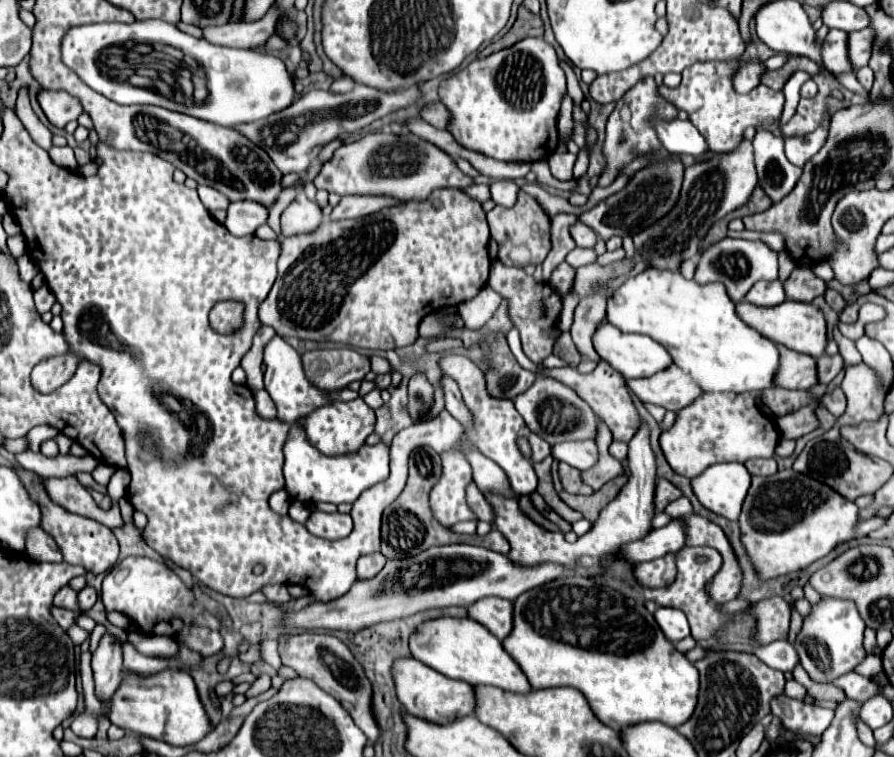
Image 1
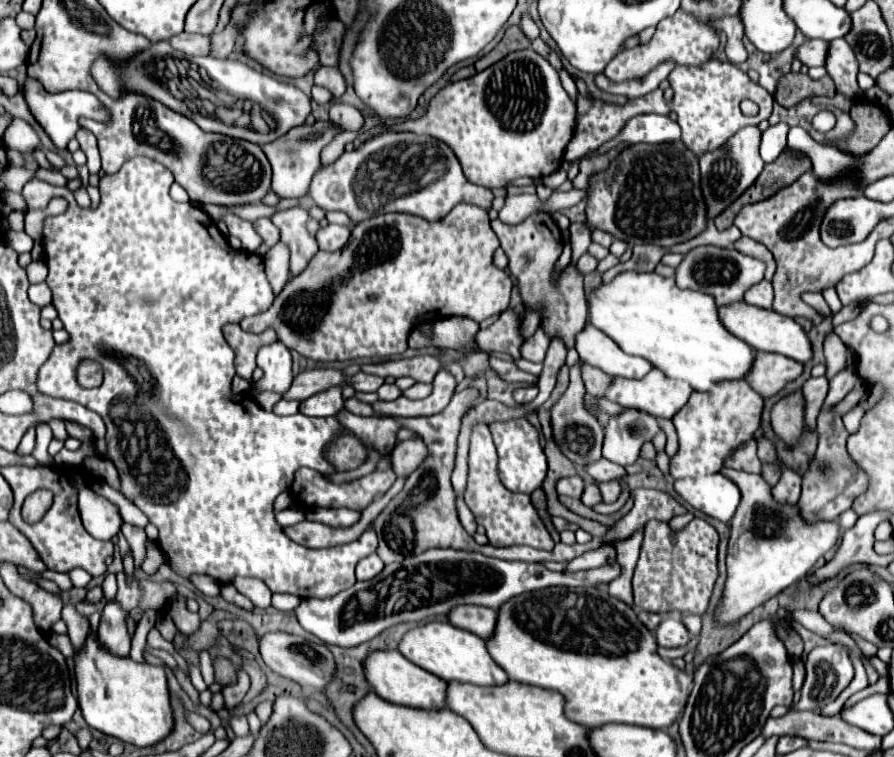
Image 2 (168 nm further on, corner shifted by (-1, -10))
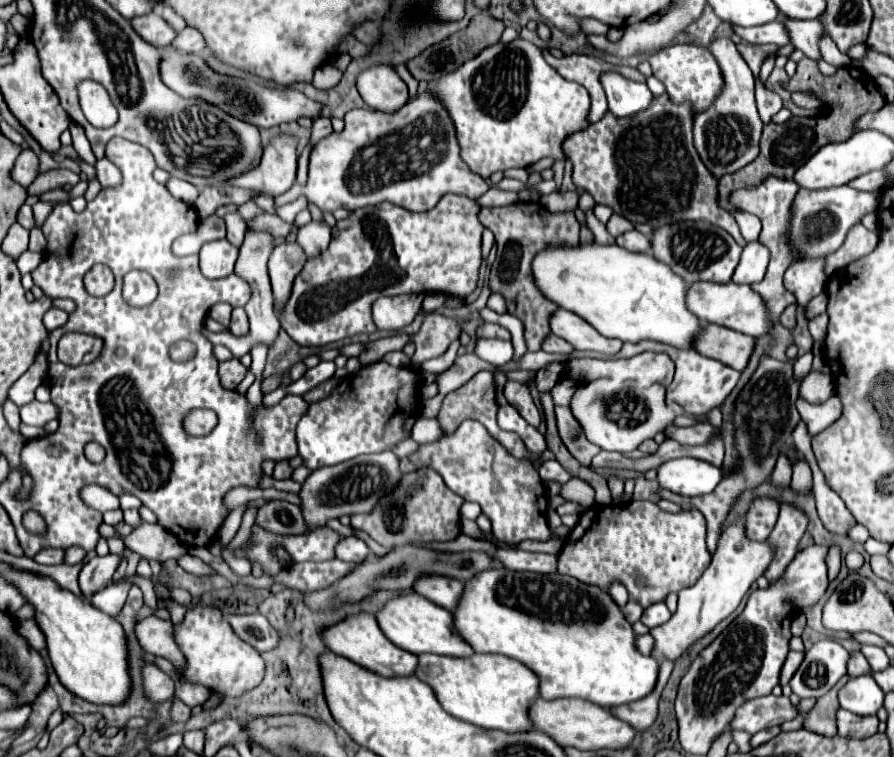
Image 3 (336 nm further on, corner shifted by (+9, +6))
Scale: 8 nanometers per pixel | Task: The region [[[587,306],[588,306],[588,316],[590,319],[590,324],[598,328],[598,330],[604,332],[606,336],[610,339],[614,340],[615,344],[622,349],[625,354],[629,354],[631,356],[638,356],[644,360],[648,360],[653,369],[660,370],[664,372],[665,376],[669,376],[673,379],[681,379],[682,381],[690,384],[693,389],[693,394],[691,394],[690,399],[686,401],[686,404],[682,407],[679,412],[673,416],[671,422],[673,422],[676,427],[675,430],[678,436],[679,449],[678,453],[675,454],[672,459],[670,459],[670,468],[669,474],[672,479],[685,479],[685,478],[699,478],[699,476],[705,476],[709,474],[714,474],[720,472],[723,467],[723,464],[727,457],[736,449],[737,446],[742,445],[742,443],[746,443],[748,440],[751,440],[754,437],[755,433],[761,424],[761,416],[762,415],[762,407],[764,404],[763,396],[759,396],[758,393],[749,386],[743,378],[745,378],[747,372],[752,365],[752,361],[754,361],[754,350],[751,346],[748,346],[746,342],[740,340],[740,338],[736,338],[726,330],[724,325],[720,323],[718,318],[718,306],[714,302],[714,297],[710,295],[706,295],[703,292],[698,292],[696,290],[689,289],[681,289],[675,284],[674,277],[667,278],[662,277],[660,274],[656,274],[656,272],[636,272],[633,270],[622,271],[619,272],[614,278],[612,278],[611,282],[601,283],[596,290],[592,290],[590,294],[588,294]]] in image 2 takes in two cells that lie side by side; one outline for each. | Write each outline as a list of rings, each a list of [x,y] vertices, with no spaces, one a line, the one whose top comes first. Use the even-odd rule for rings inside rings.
[[[633,270],[622,271],[619,272],[614,278],[612,278],[611,282],[601,283],[596,290],[592,290],[590,294],[588,294],[587,306],[588,306],[588,316],[590,319],[590,324],[598,328],[598,330],[604,332],[606,336],[610,339],[614,340],[615,344],[622,349],[625,354],[629,354],[631,356],[638,356],[644,360],[648,360],[653,369],[660,370],[664,372],[665,376],[669,376],[673,379],[681,379],[682,381],[690,384],[693,391],[699,392],[708,392],[711,390],[711,385],[713,383],[718,383],[720,380],[738,380],[745,378],[747,372],[752,365],[752,361],[754,361],[754,350],[751,346],[748,346],[746,342],[740,340],[740,338],[736,338],[726,330],[724,325],[720,323],[718,318],[718,306],[714,302],[714,297],[710,295],[706,295],[703,292],[698,292],[696,290],[689,289],[681,289],[675,284],[674,277],[667,278],[662,277],[660,274],[656,274],[656,272],[636,272]]]
[[[744,379],[720,380],[713,383],[708,392],[693,391],[671,419],[679,442],[678,453],[669,462],[671,478],[699,478],[720,472],[734,449],[755,436],[754,432],[761,424],[763,404],[763,396],[759,396]]]

